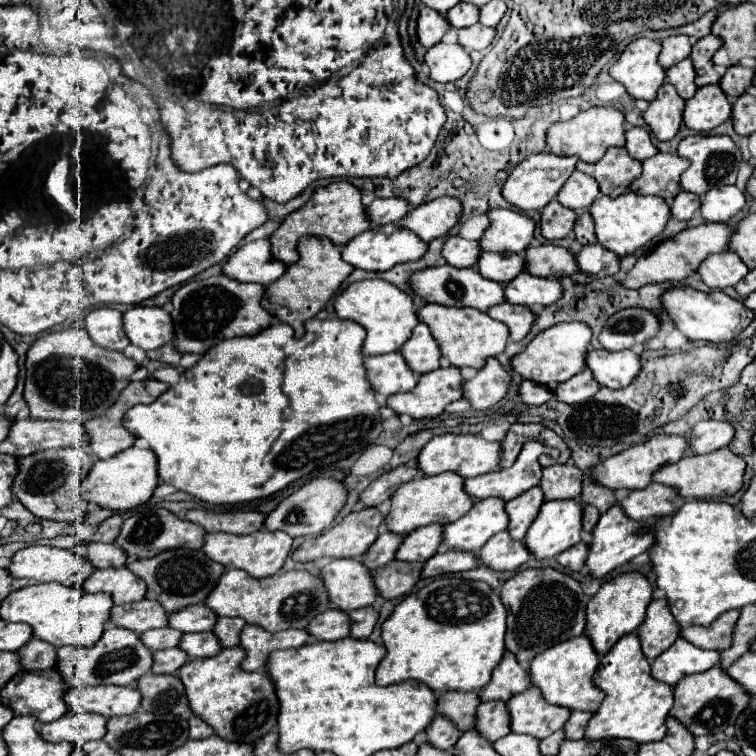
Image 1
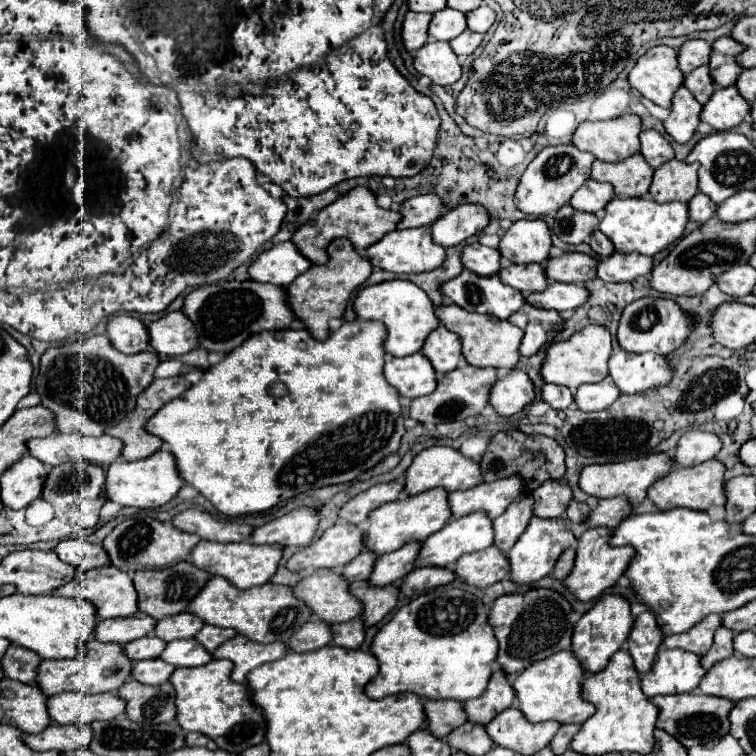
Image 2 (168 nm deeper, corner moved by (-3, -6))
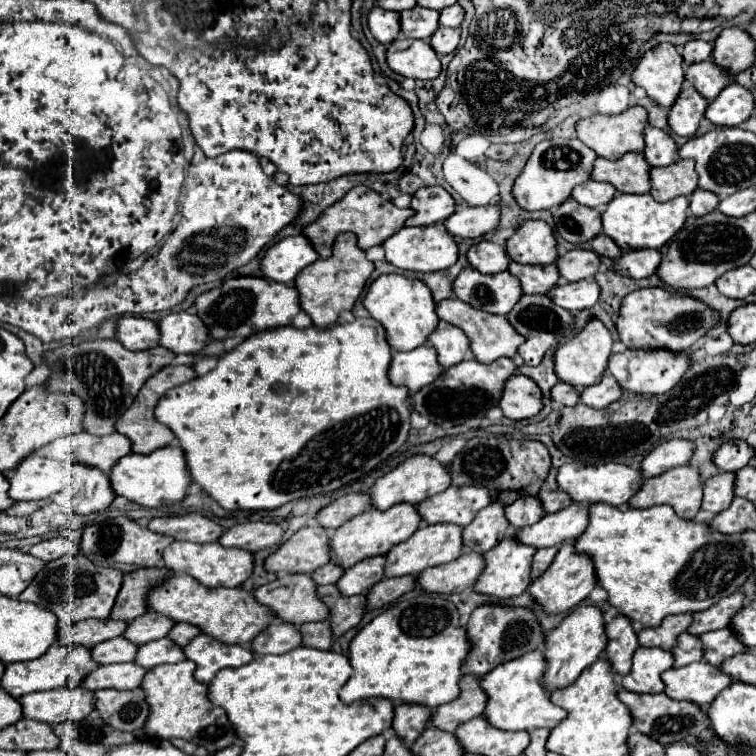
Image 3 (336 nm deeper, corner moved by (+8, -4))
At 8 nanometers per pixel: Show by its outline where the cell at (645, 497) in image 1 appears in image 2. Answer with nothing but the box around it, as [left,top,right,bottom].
[586,498,634,528]

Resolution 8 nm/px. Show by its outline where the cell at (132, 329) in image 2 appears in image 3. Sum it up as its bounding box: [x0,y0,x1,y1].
[117,316,159,350]

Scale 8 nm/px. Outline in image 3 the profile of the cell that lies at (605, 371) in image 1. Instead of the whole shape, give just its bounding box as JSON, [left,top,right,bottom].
[609,348,691,394]

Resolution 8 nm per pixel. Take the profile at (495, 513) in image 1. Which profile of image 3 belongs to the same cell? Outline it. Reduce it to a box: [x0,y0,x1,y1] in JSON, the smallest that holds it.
[385,524,463,578]

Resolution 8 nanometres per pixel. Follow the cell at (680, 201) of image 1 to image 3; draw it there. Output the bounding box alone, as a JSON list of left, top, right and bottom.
[691,188,721,216]

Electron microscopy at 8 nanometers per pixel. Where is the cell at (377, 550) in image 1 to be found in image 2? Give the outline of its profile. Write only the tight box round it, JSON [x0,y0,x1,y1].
[342,550,378,582]

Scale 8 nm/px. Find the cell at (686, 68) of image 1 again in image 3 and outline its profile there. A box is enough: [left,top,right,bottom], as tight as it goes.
[685,60,735,102]

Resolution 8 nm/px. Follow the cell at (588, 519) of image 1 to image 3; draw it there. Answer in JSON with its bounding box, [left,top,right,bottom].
[537,490,571,512]

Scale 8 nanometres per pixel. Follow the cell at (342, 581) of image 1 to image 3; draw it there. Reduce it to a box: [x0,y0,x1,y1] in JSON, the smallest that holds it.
[253,574,329,626]

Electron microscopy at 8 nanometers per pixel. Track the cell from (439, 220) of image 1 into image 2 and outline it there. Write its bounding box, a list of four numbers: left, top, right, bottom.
[432,204,488,248]

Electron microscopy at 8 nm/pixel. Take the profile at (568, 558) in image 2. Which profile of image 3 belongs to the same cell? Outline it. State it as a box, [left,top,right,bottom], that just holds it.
[531,548,557,580]

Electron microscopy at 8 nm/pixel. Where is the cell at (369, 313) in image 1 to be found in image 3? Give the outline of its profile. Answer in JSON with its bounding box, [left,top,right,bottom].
[363,274,439,350]

